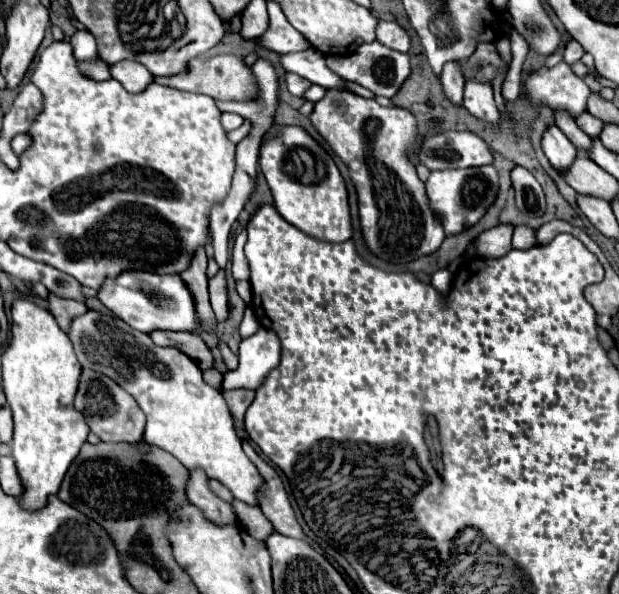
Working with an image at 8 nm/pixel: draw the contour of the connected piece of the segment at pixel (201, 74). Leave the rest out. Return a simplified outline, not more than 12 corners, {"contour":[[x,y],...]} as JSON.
{"contour":[[241,56],[189,60],[163,86],[245,100],[257,90]]}

